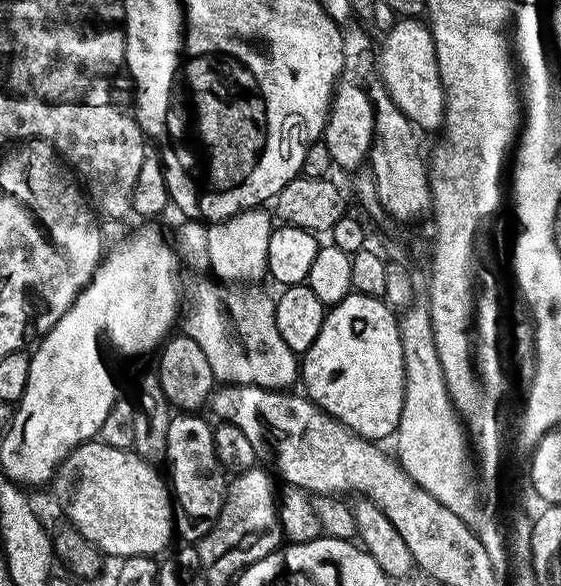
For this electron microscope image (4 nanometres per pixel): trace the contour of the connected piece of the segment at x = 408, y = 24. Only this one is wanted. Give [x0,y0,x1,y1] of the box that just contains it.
[377,17,447,131]

